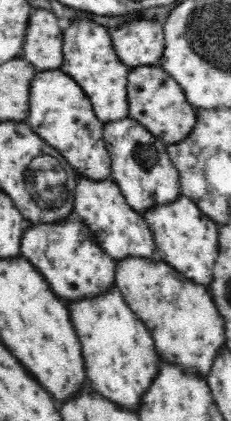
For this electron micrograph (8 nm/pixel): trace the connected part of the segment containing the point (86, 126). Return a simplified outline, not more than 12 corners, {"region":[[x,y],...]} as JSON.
{"region":[[37,72],[27,124],[79,177],[112,177],[103,122],[71,77]]}

